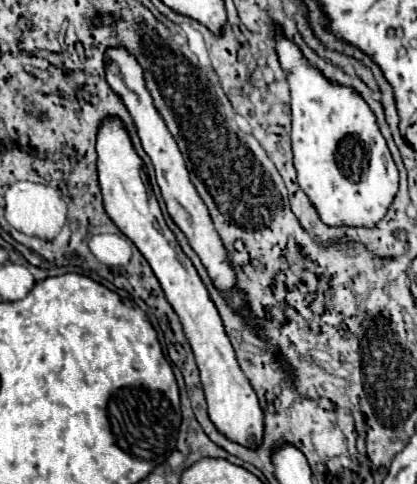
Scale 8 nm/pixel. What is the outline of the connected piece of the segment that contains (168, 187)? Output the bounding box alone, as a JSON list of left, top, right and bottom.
[105,47,235,295]

